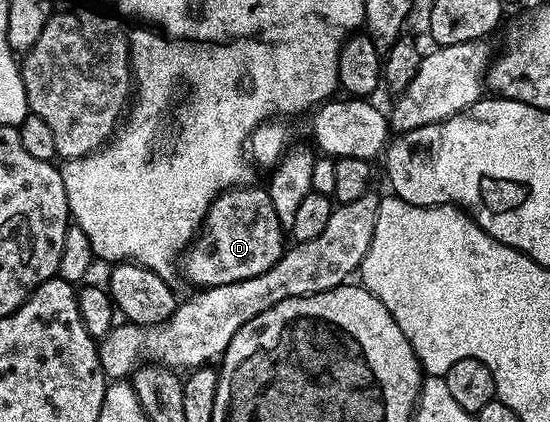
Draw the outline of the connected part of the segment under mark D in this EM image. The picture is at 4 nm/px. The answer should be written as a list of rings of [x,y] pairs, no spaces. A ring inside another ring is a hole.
[[[244,184],[235,187],[233,190],[224,190],[223,193],[213,200],[213,204],[209,208],[209,212],[203,218],[203,224],[199,227],[192,243],[187,247],[185,253],[182,255],[181,262],[187,265],[187,274],[196,282],[196,287],[206,288],[209,286],[220,286],[221,284],[233,284],[237,280],[249,280],[253,276],[261,276],[261,272],[265,272],[269,268],[273,268],[273,264],[277,264],[277,260],[282,256],[285,249],[283,243],[283,234],[285,238],[285,228],[277,220],[277,212],[273,212],[273,200],[269,200],[266,189],[262,185]]]

